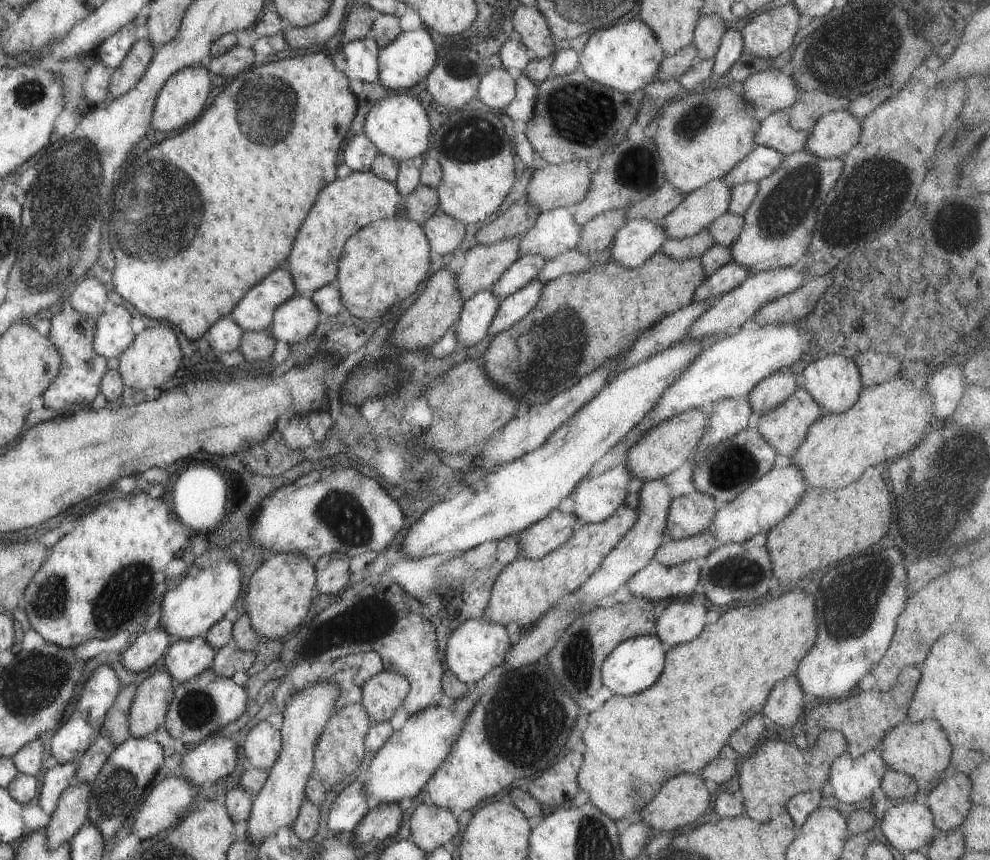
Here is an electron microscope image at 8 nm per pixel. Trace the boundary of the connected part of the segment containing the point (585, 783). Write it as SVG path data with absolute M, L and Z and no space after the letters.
M791 588L781 590L769 597L761 598L757 604L749 606L733 606L723 609L719 617L713 623L706 623L699 631L699 634L689 642L672 646L664 653L664 663L659 678L649 688L642 690L634 695L612 695L605 700L597 710L593 710L587 716L587 726L583 730L583 742L585 742L585 754L582 754L582 763L576 774L576 783L579 791L585 791L588 794L588 801L603 814L606 814L612 821L623 817L634 817L638 810L641 810L659 790L659 787L672 776L679 773L699 772L708 762L711 762L717 752L726 745L729 734L738 726L741 726L746 720L749 720L754 714L760 712L761 707L766 701L771 687L782 678L794 674L799 661L807 654L811 648L816 635L816 624L813 620L814 596L807 590Z

